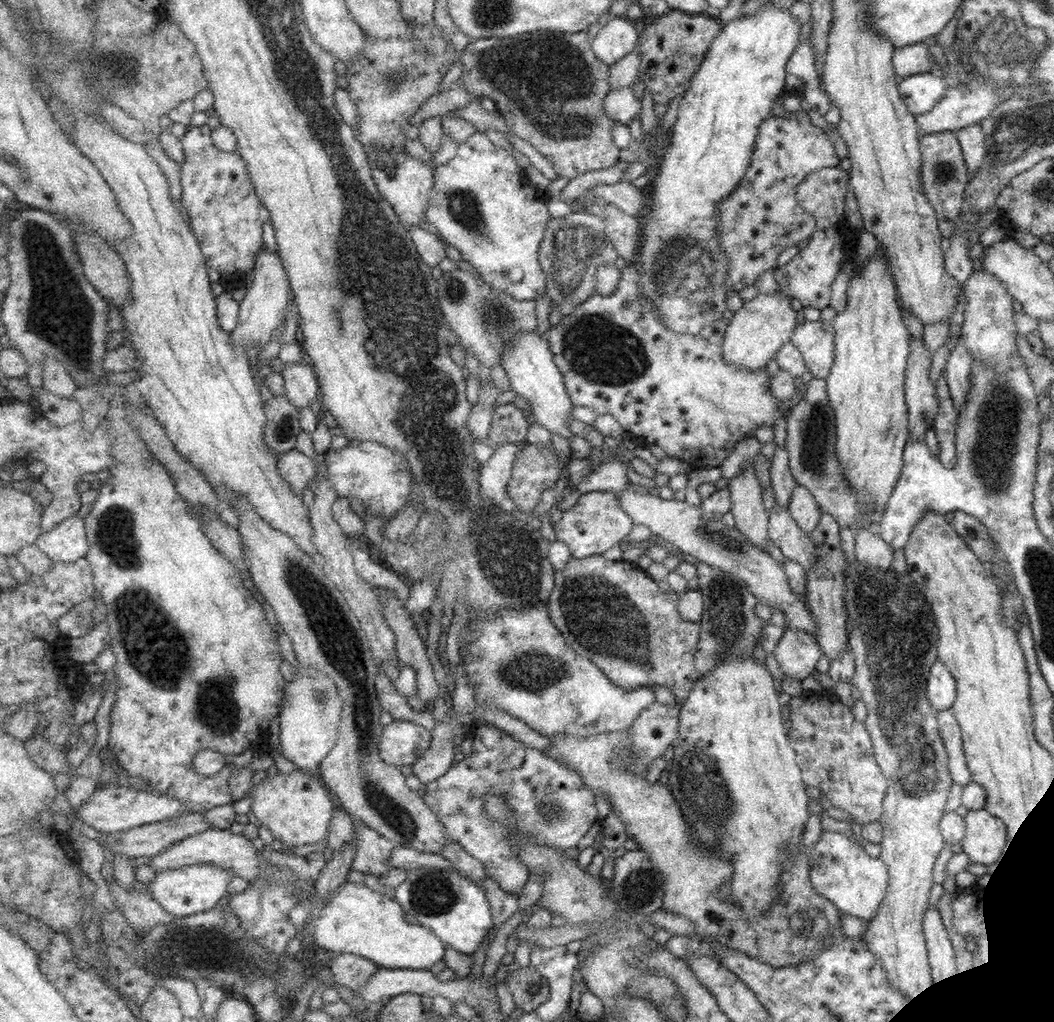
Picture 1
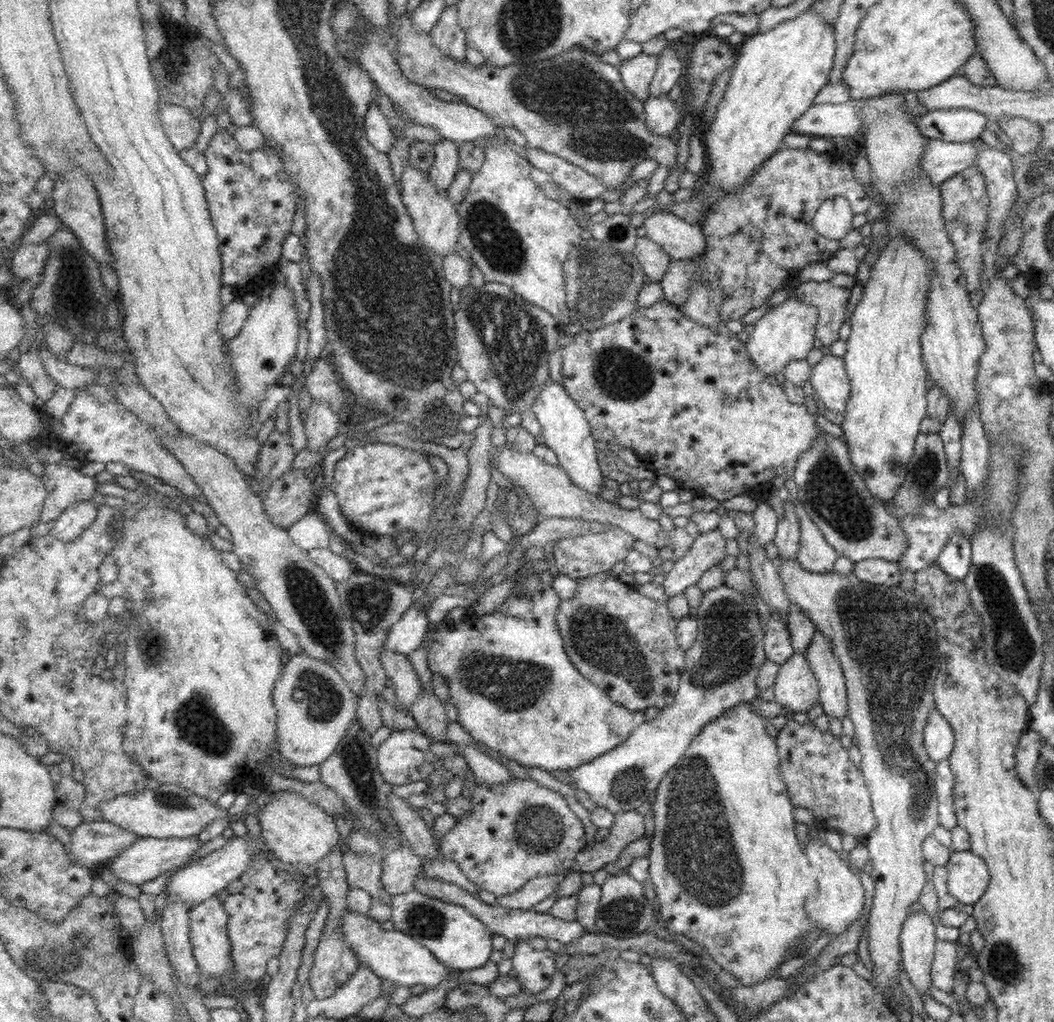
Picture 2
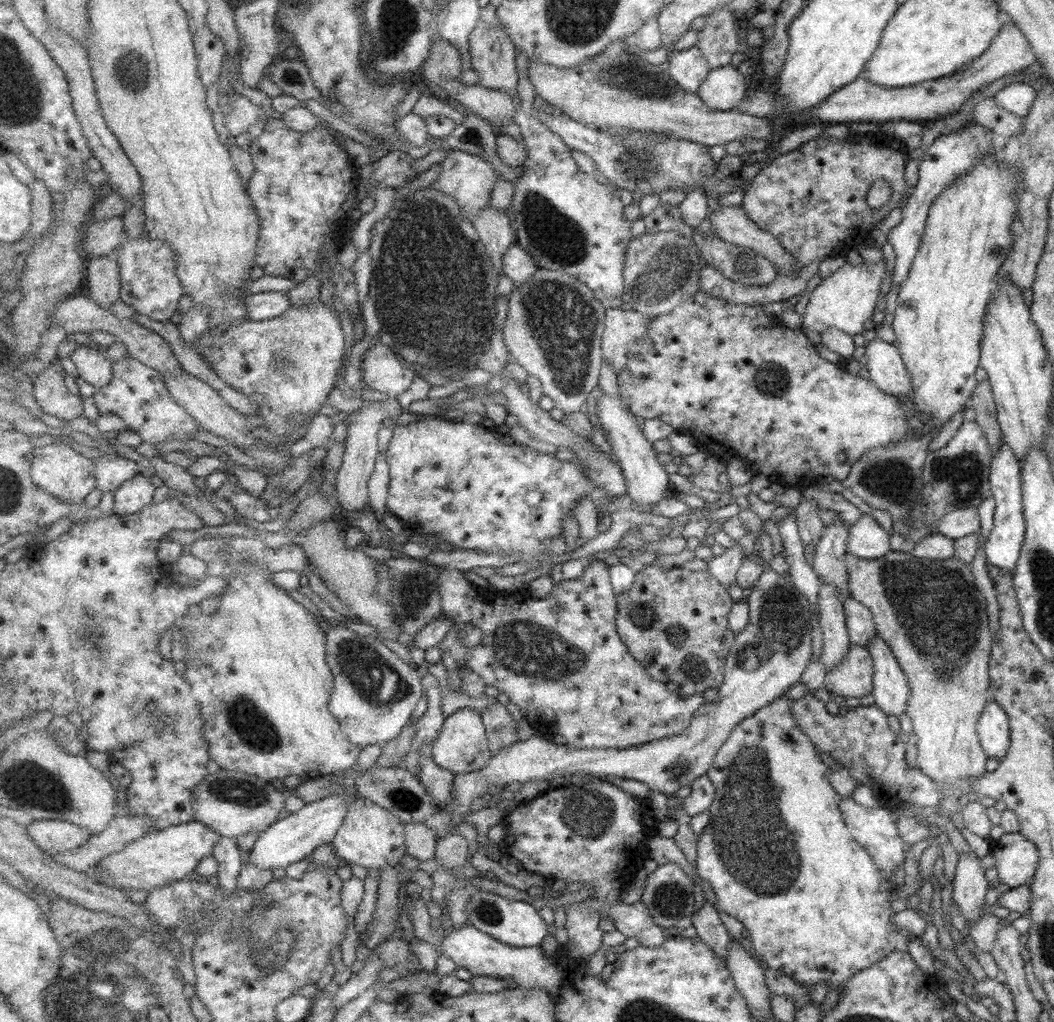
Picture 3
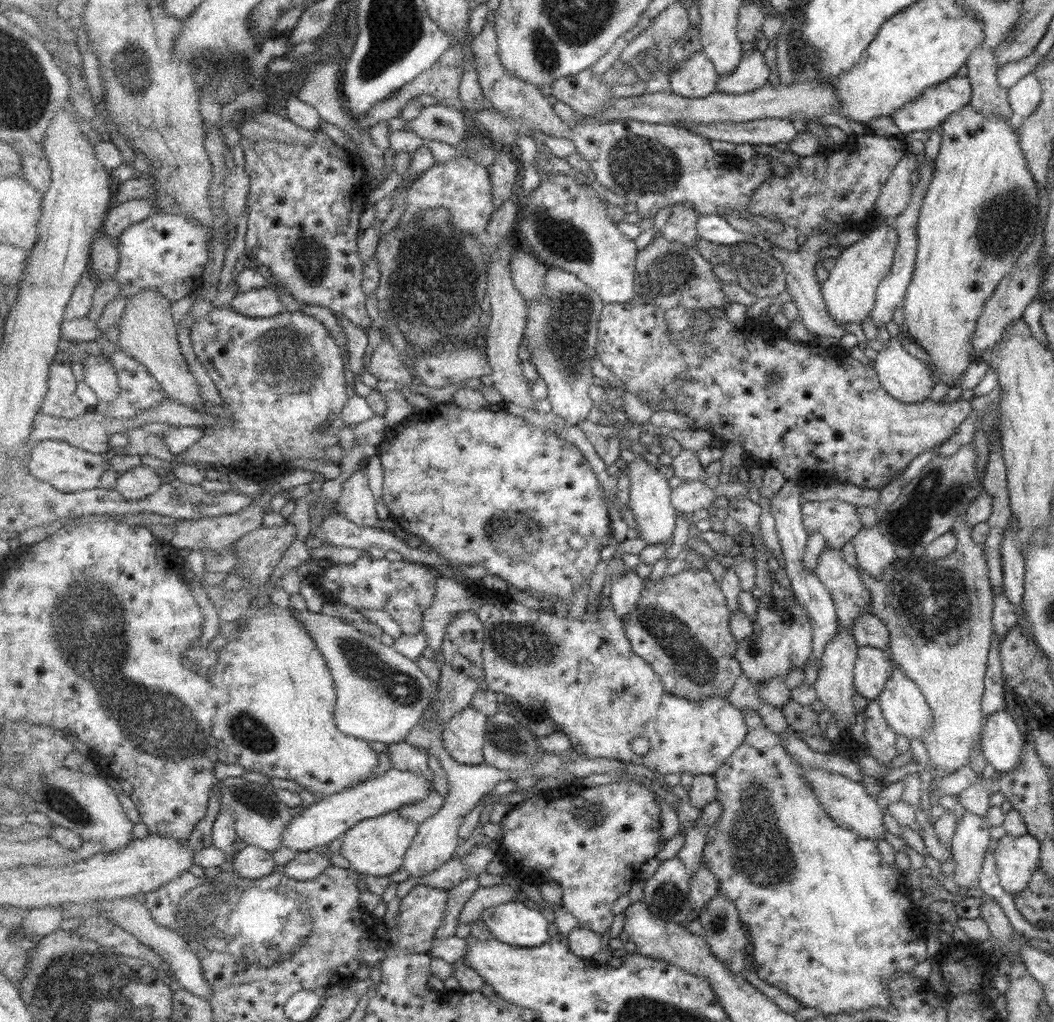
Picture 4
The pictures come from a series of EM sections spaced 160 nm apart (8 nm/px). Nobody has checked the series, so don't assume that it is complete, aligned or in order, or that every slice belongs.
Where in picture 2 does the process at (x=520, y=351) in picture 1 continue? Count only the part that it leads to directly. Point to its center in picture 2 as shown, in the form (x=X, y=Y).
(x=566, y=429)

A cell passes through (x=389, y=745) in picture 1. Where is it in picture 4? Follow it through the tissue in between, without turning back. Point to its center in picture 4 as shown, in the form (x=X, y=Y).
(x=465, y=737)

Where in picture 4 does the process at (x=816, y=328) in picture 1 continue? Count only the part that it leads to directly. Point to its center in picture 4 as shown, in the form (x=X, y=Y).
(x=902, y=376)

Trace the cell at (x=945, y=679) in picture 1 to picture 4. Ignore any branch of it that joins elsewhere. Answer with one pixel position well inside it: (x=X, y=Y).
(x=1002, y=738)

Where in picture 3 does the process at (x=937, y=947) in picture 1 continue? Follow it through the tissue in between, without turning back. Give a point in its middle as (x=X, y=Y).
(x=969, y=887)

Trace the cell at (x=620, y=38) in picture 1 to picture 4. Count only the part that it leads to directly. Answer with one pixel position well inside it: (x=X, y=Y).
(x=697, y=78)

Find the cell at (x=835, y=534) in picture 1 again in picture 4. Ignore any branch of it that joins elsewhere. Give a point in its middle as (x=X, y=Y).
(x=905, y=710)

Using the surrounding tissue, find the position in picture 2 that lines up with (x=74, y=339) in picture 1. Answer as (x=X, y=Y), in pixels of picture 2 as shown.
(x=87, y=336)

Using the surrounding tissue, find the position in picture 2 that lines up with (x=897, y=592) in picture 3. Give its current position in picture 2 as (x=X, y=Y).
(x=848, y=610)

